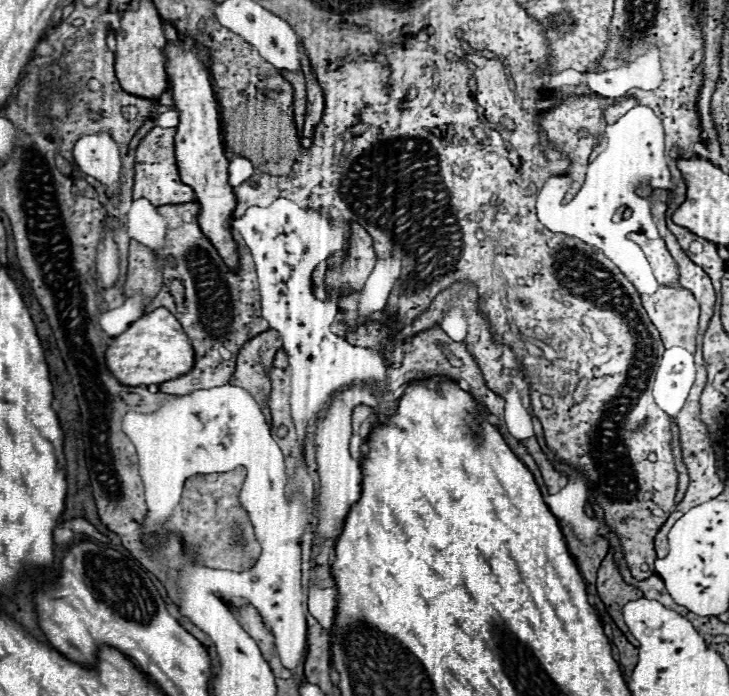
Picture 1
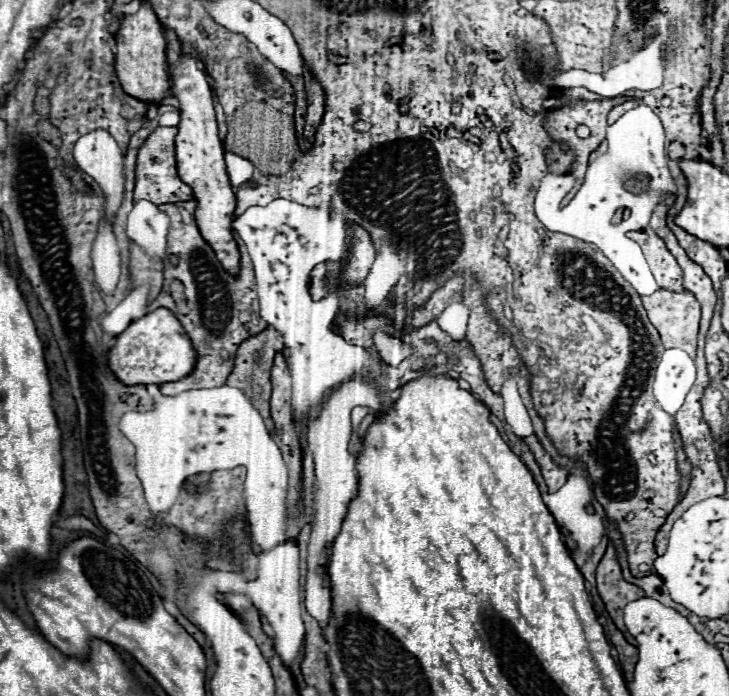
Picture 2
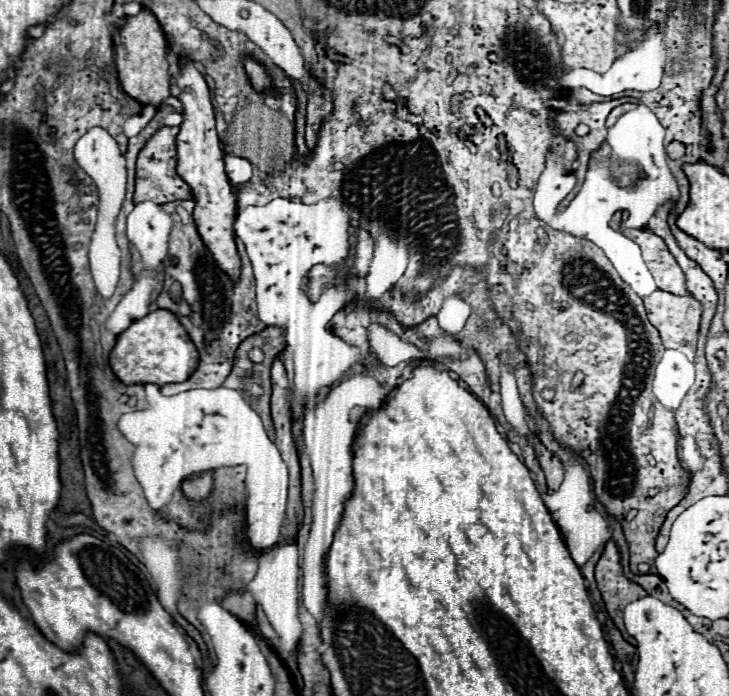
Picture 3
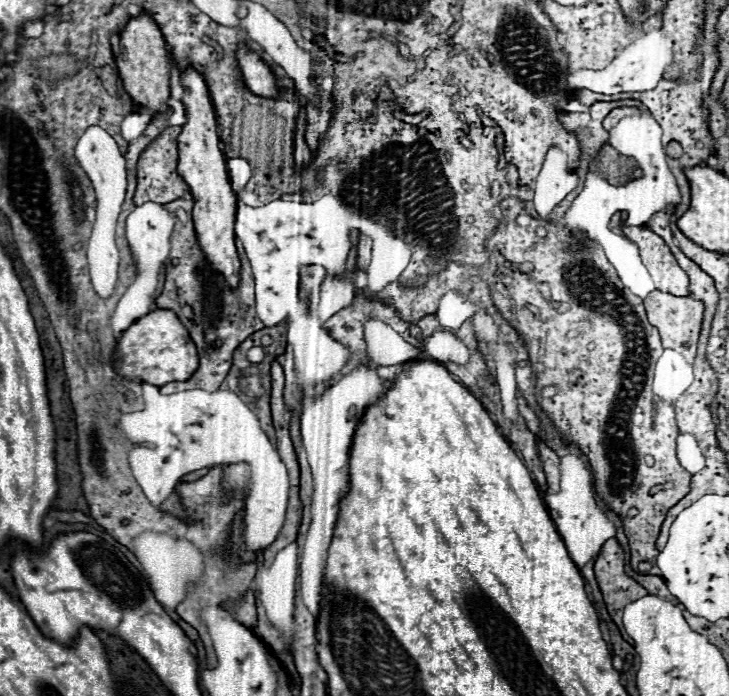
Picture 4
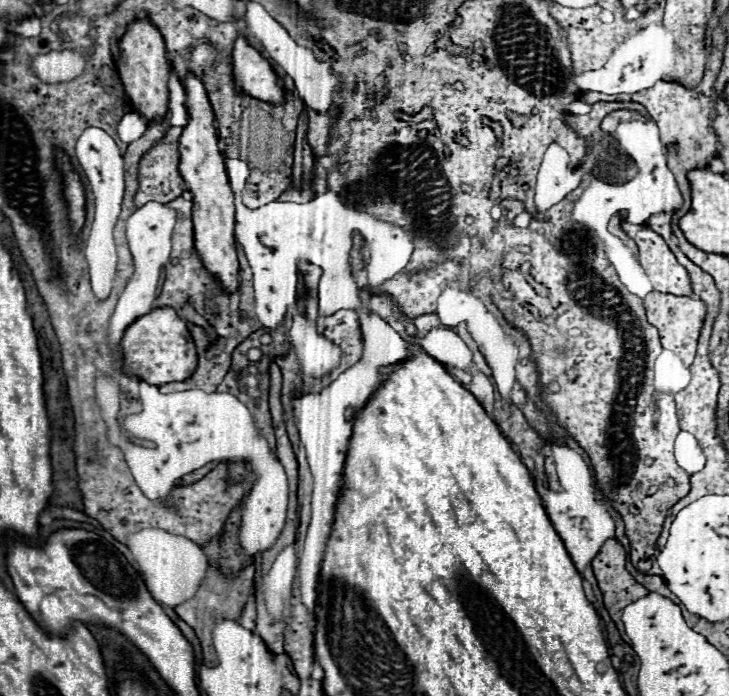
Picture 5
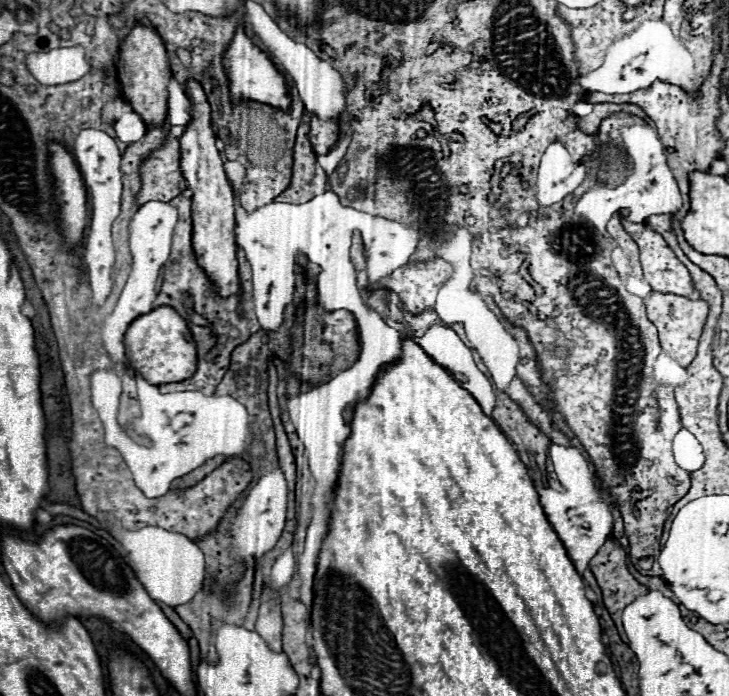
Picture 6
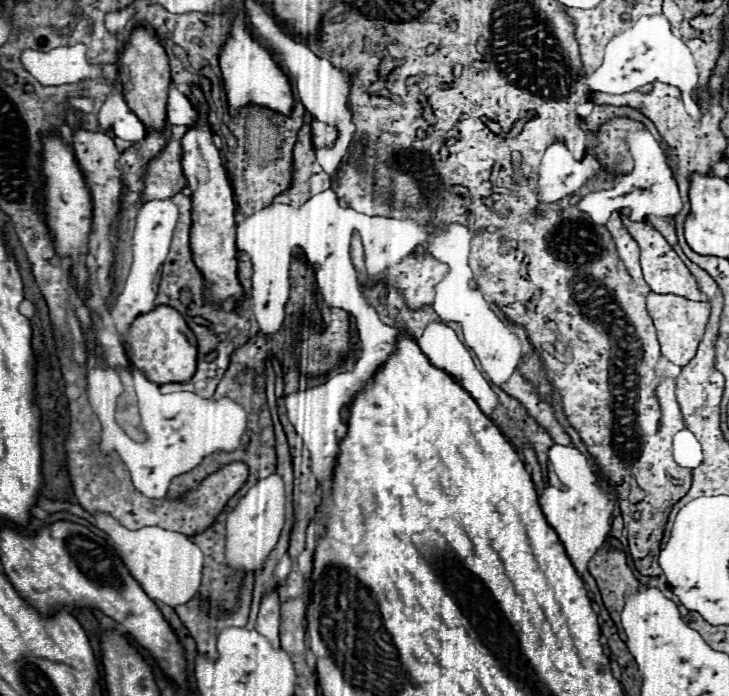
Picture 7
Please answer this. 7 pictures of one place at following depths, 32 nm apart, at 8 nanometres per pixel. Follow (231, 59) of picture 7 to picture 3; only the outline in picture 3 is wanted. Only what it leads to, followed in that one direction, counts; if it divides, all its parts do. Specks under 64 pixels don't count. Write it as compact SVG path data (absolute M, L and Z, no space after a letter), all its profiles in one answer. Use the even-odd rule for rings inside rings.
M246 60L246 62L244 62L244 68L246 68L246 72L248 72L250 80L252 80L252 86L254 86L256 90L264 92L264 90L270 88L270 78L268 78L264 66L260 66L260 64L254 62L254 60Z

